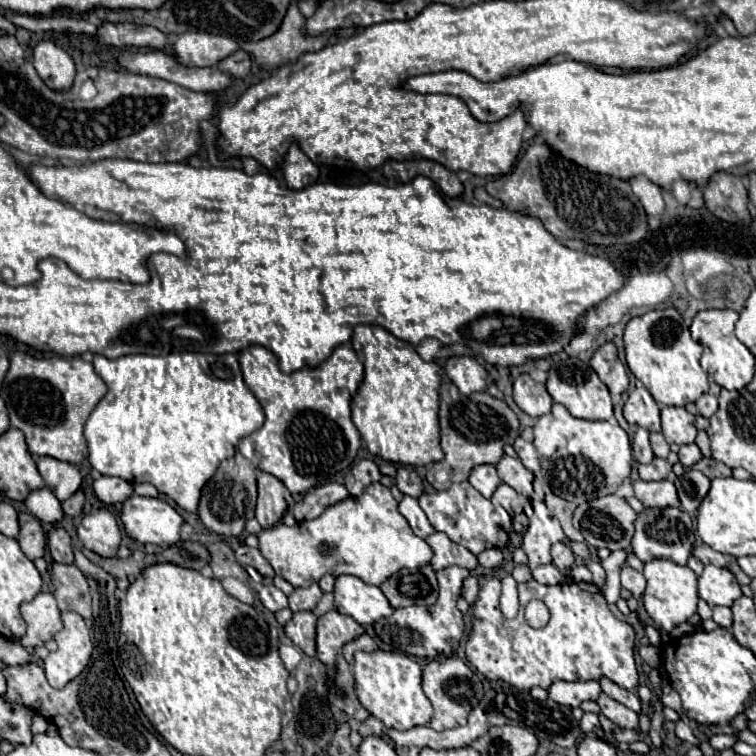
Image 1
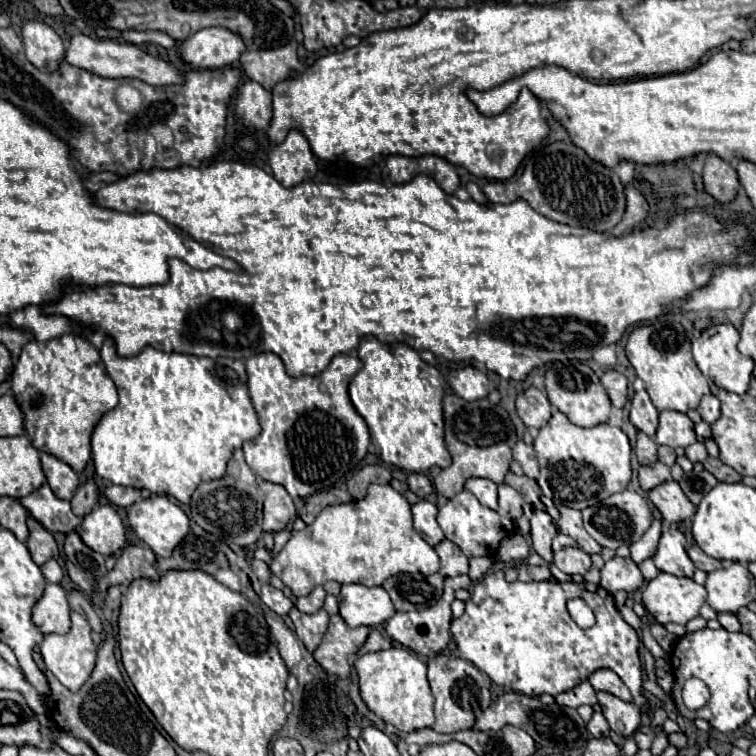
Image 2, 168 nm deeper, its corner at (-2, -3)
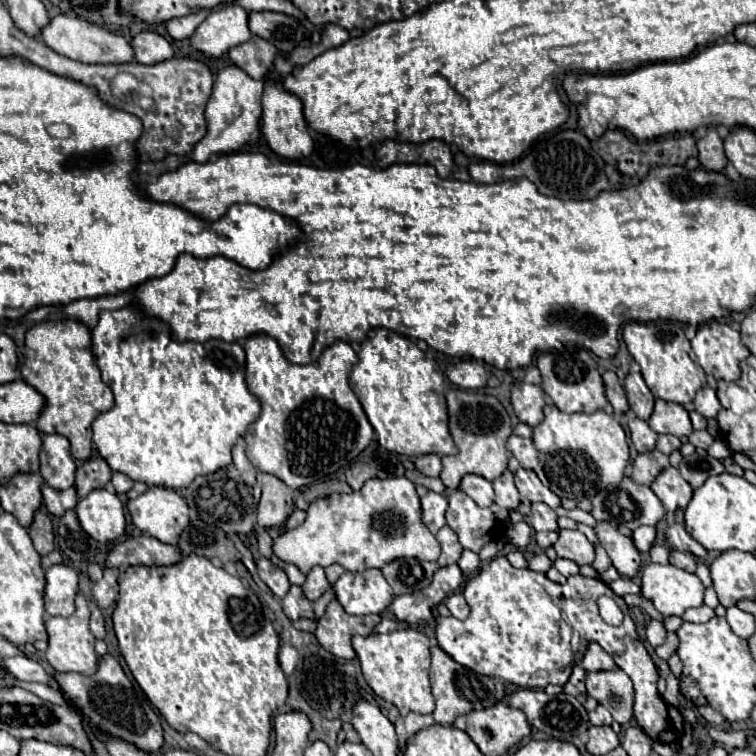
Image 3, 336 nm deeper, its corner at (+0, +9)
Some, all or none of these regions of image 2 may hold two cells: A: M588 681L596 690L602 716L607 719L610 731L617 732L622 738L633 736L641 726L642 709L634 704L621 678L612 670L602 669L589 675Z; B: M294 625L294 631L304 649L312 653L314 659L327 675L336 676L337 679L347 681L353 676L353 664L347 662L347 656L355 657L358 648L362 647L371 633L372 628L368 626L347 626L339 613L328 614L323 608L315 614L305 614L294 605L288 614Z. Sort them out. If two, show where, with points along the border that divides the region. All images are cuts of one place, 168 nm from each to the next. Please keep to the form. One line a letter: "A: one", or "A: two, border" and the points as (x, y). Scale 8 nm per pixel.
A: two, border (596, 691), (606, 691), (633, 703)
B: two, border (330, 615), (320, 642), (311, 652)

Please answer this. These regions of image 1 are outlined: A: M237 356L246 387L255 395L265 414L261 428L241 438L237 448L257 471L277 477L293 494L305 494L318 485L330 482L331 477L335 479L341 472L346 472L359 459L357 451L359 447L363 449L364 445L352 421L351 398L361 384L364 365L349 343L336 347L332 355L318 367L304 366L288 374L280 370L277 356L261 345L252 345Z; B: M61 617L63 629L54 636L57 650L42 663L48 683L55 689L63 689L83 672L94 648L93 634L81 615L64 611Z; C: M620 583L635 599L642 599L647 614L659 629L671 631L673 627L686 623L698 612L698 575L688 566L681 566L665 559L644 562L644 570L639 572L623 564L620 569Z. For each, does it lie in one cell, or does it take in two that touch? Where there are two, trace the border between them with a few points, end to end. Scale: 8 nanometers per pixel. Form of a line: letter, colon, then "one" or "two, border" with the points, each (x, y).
A: one
B: one
C: two, border (642, 571), (645, 588), (641, 598)

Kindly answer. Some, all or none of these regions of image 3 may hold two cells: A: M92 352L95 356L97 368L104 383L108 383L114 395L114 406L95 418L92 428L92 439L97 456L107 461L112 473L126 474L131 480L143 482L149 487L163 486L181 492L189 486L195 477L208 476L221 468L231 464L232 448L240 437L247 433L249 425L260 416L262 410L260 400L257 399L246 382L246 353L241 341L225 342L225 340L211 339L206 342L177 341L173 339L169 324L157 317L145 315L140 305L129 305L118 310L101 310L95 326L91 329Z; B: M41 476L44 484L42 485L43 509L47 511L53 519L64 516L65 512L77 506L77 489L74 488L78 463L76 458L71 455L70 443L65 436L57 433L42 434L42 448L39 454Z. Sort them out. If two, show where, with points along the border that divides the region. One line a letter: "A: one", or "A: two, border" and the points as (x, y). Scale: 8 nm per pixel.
A: one
B: two, border (44, 483), (56, 489), (73, 487)

